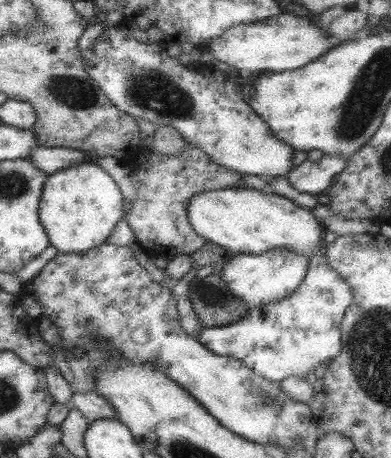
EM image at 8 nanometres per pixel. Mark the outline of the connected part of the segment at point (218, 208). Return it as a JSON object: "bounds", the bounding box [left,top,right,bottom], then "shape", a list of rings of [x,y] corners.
{"bounds":[188,187,322,259],"shape":[[[248,187],[224,188],[221,190],[203,191],[188,200],[188,221],[192,229],[208,242],[216,244],[221,249],[234,251],[236,254],[258,255],[268,250],[286,248],[302,254],[310,259],[319,253],[319,243],[322,236],[322,226],[308,207],[302,207],[292,200],[278,195],[268,194]]]}

